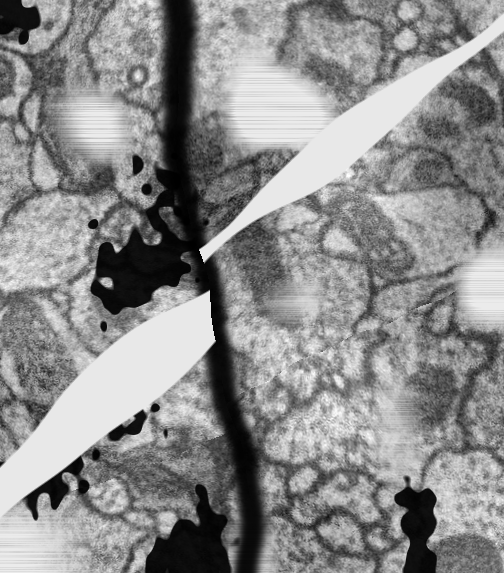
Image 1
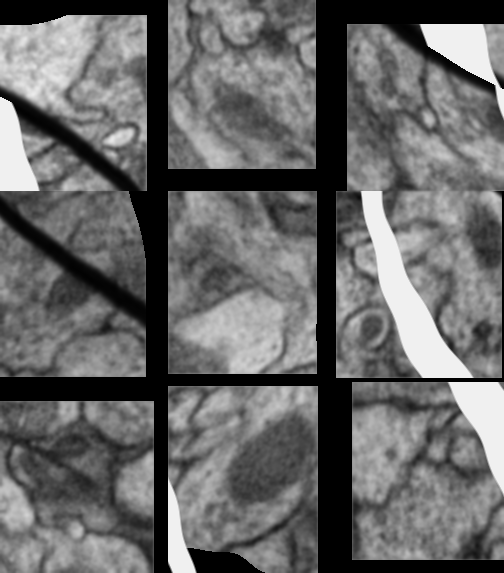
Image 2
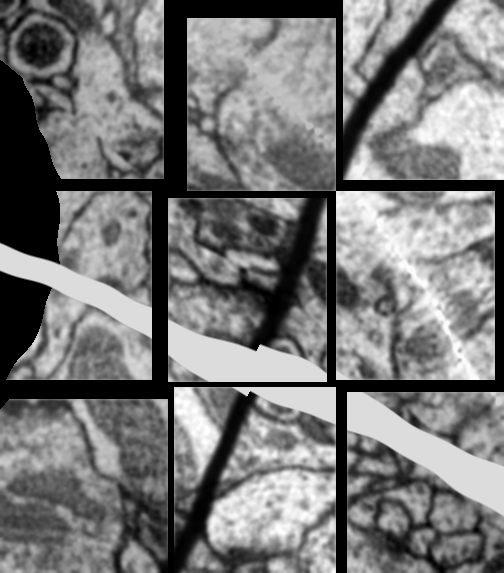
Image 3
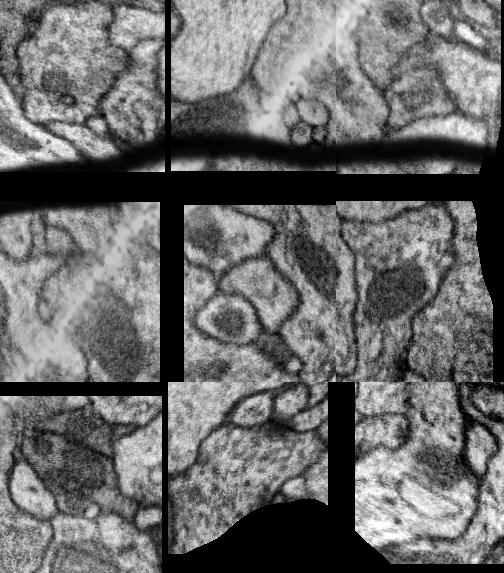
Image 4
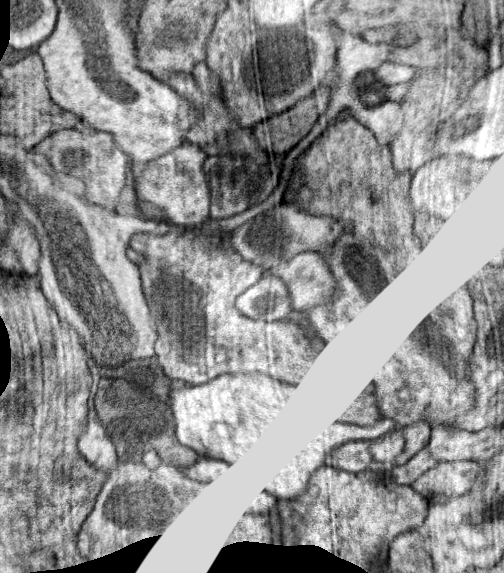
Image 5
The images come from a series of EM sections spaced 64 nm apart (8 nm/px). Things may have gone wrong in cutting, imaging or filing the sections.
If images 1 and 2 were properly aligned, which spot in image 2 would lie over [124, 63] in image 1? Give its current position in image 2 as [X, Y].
[374, 75]

